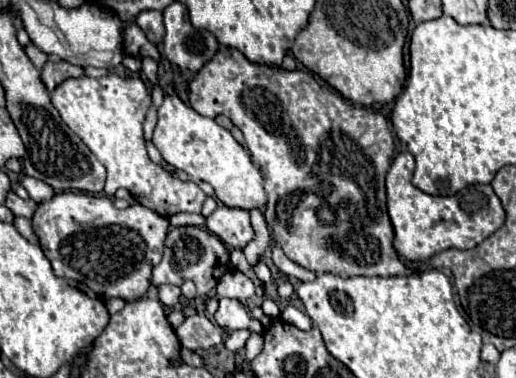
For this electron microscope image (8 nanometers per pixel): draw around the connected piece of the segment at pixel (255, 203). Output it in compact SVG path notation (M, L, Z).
M167 96L157 114L157 126L153 132L153 144L161 152L163 160L177 170L183 170L193 180L205 180L213 186L215 196L231 208L261 208L267 202L263 190L263 178L251 164L251 158L243 146L237 144L233 134L221 128L213 118L197 114L177 96Z

